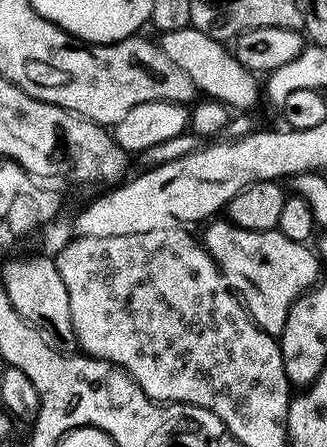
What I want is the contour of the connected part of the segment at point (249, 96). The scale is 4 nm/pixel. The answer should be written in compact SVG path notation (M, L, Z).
M189 27L160 33L158 44L161 51L170 59L170 63L179 67L205 98L221 101L223 105L236 111L250 111L258 99L261 100L262 87L257 74L244 64L238 63L238 59L226 48L223 40L203 33L200 29Z

